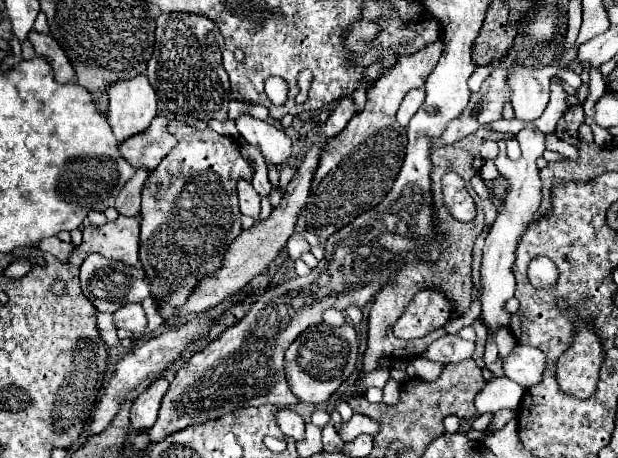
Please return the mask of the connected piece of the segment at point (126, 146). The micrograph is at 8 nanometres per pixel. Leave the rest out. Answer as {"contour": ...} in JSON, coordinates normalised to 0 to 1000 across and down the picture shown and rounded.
{"contour":[[[251,253],[241,284],[202,306],[193,319],[193,332],[218,371],[231,367],[244,376],[277,332],[280,319],[283,301],[270,288],[270,262],[264,253]]]}

